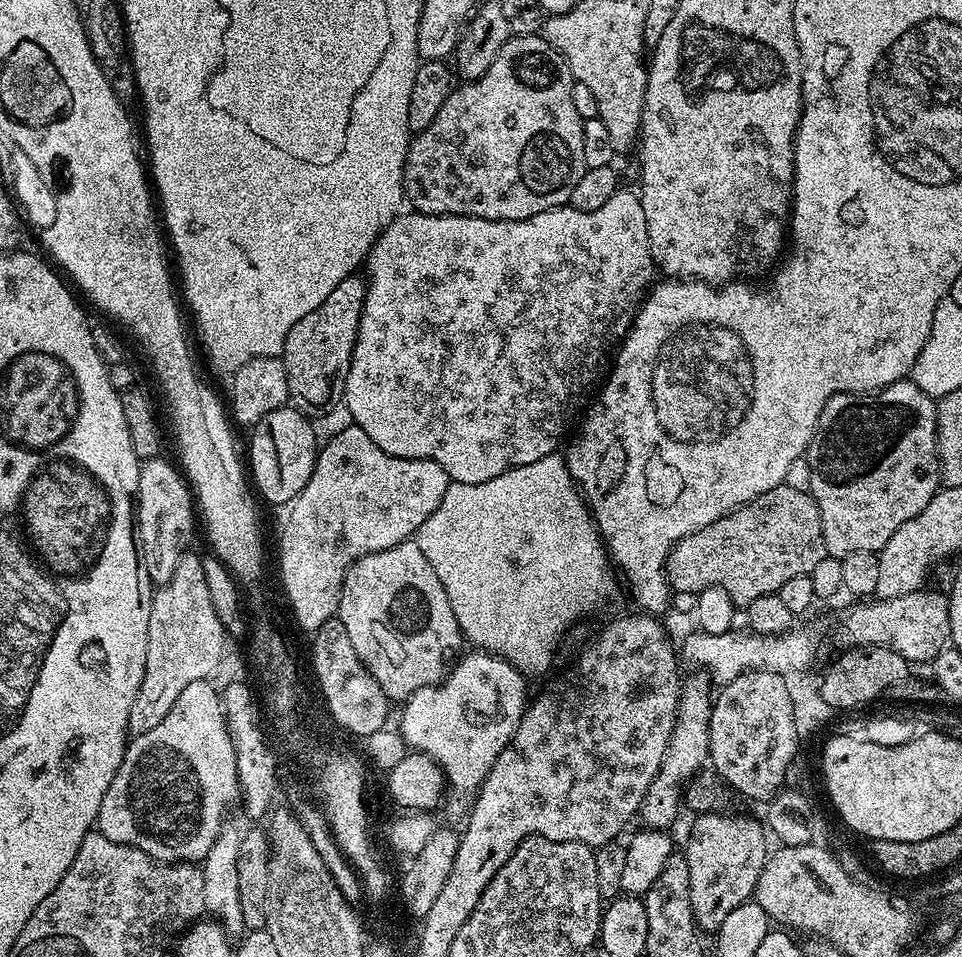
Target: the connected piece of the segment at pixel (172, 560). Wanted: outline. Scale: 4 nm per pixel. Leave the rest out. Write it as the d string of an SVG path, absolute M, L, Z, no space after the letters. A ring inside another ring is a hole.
M148 458L140 465L138 486L134 497L134 535L138 541L138 555L145 577L159 586L170 582L174 566L189 551L192 531L197 531L198 516L194 511L194 497L181 469L165 458Z

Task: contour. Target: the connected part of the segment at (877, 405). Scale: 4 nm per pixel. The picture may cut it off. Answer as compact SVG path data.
M910 378L894 382L890 386L880 388L877 392L839 392L834 394L826 402L826 406L818 418L818 426L814 430L812 441L808 443L807 460L808 484L806 483L806 488L816 500L817 508L821 514L822 538L825 539L827 555L842 558L846 554L854 554L858 550L879 554L886 546L886 542L890 542L894 530L898 530L898 526L910 522L910 518L914 518L914 514L922 514L922 510L926 510L930 498L934 498L934 494L942 487L940 459L936 449L936 400L926 395Z

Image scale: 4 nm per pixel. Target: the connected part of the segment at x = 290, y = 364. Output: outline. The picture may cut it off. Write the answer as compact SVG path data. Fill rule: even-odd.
M363 275L347 276L318 310L294 322L286 334L282 359L286 366L288 395L295 409L309 418L331 410L344 399L344 387L352 361L354 342L362 318L366 280Z

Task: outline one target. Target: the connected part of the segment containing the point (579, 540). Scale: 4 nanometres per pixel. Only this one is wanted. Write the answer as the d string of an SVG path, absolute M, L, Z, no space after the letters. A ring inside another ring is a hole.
M560 454L538 458L538 462L511 468L498 474L498 478L490 478L490 482L449 483L446 494L442 494L442 502L438 502L438 510L434 510L434 514L430 514L426 522L422 522L414 539L418 550L426 554L426 562L434 566L434 574L438 574L438 582L442 582L446 590L446 598L450 598L450 610L454 610L454 618L458 618L460 633L464 635L465 641L469 645L472 644L473 649L502 657L528 678L542 675L551 666L552 655L555 654L560 639L571 630L572 624L578 623L583 616L590 615L607 596L612 596L616 592L617 573L610 563L608 549L605 548L604 541L596 530L596 521L593 520L583 495L570 474L567 459Z

